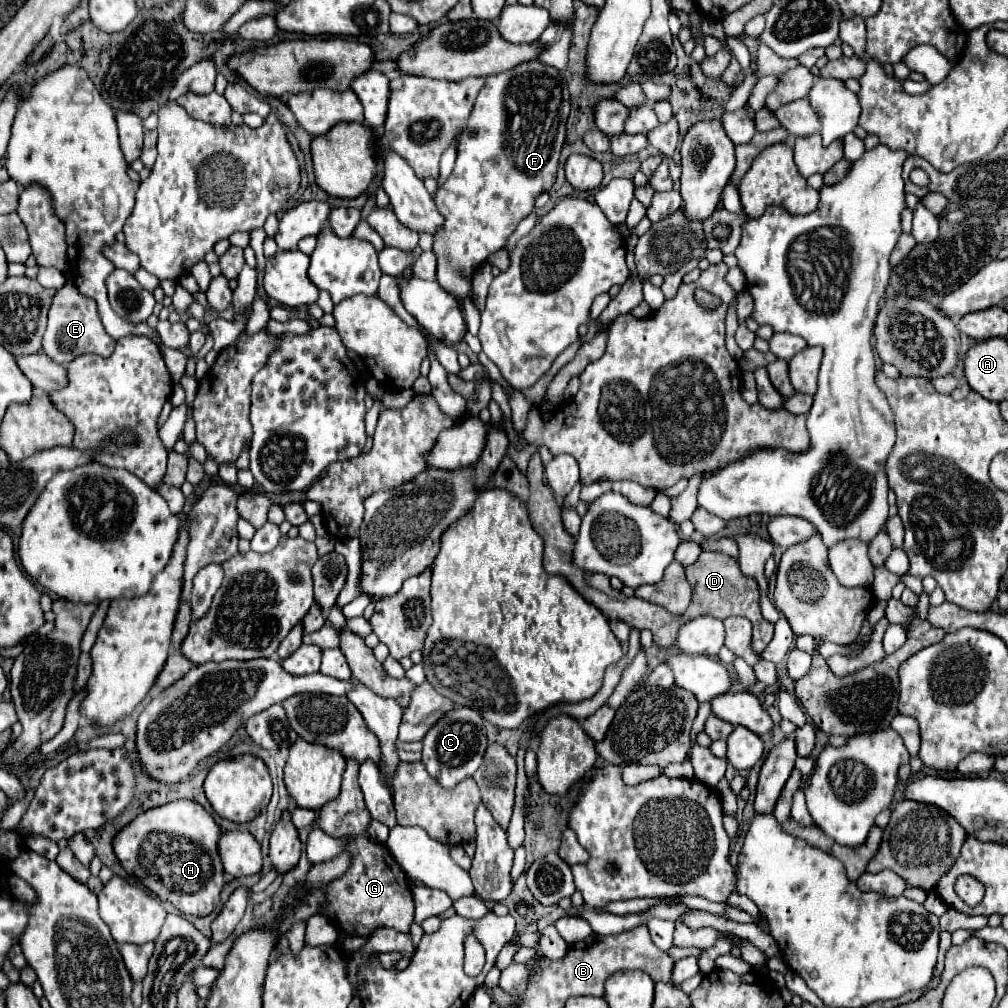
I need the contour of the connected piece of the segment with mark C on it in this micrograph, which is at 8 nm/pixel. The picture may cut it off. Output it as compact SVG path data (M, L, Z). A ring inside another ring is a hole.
M455 707L449 715L441 717L425 735L421 763L429 771L433 779L437 779L443 787L455 787L465 777L471 777L479 765L483 763L483 753L487 749L487 733L481 715L471 711L469 707Z

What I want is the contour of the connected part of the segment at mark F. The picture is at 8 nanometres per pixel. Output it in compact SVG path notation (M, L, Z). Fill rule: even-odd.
M527 61L509 71L485 77L485 87L477 95L467 129L457 145L455 169L433 199L445 217L433 243L433 251L437 255L437 283L453 297L469 297L473 273L487 261L489 255L505 247L507 237L515 231L519 221L533 211L535 199L553 187L559 155L567 137L569 111L569 87L563 73L555 67L539 61Z

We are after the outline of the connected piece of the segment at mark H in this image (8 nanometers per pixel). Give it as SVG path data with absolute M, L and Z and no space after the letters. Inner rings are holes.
M179 799L137 815L113 837L113 851L121 867L161 901L169 901L185 915L209 915L223 889L223 865L217 855L221 829L195 801Z

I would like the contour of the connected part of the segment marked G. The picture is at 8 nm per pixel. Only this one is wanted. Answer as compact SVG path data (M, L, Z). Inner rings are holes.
M347 759L341 793L337 799L325 803L319 809L319 827L331 837L345 839L345 853L351 855L349 869L325 885L325 909L319 909L319 913L331 923L339 923L339 931L351 937L369 937L377 927L383 925L401 933L409 933L409 927L414 922L415 905L407 875L401 871L401 867L397 867L397 861L393 855L389 855L387 847L373 841L367 833L371 815L365 807L361 787L357 785L357 771L359 763L355 759Z

